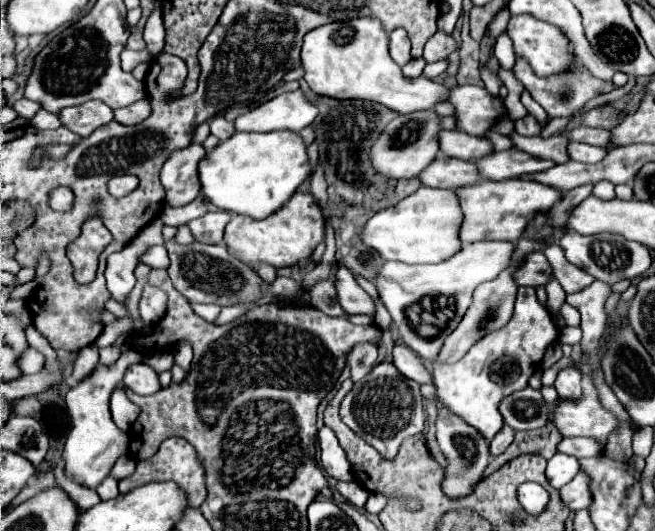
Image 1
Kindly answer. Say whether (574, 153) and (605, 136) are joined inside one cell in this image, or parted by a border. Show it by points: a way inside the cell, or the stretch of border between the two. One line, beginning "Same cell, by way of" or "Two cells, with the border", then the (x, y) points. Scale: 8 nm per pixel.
Two cells, with the border (570, 142), (588, 143), (589, 145), (608, 148)

